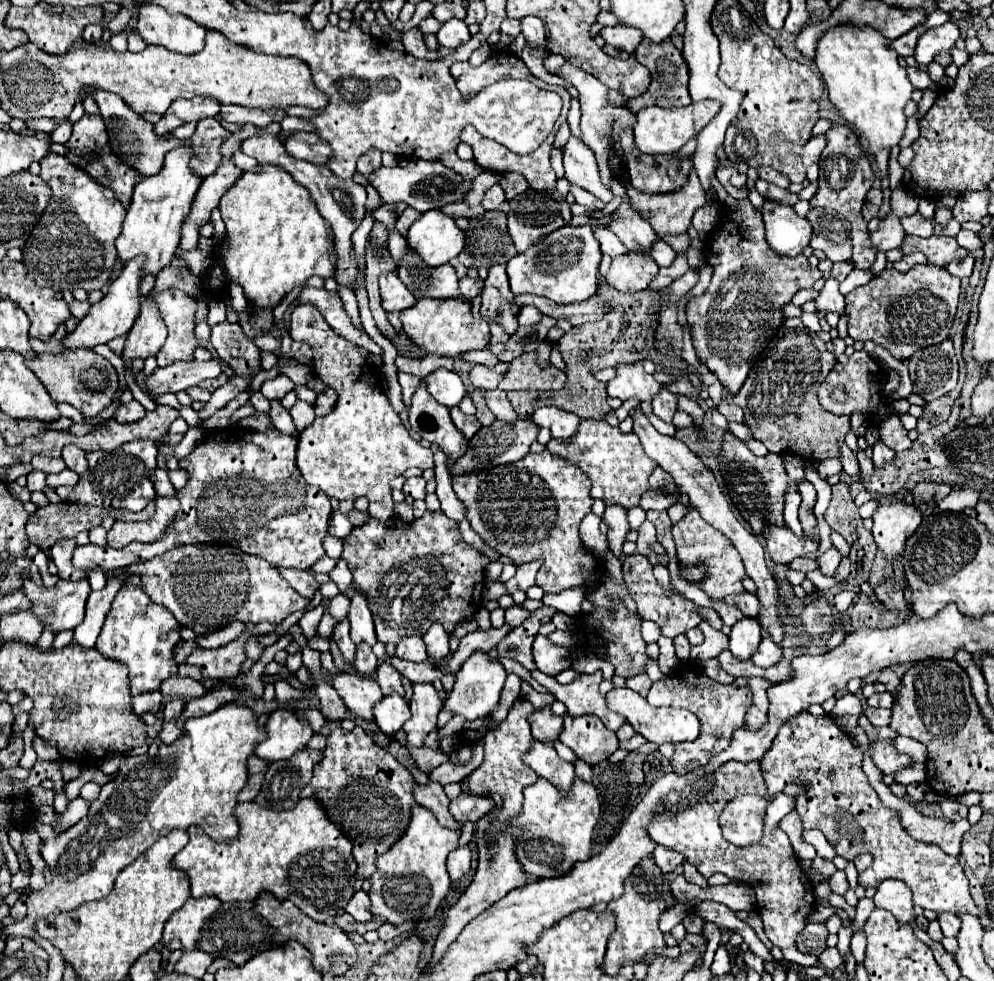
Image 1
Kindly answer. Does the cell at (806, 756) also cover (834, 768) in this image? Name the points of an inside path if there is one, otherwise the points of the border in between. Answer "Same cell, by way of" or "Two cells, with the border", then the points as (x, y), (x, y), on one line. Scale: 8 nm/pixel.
Same cell, by way of (810, 752)

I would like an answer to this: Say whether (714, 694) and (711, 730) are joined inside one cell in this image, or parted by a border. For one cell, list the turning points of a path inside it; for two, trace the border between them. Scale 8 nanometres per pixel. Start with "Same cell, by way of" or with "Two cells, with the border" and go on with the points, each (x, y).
Same cell, by way of (725, 703)

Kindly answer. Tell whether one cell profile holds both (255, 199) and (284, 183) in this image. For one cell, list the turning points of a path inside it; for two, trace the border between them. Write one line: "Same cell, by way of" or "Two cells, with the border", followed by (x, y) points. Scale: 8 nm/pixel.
Same cell, by way of (271, 193)

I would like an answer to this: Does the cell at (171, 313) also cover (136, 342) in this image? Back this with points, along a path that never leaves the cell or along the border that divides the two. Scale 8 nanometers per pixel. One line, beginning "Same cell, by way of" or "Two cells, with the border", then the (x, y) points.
Two cells, with the border (148, 298), (153, 303), (156, 303), (158, 312), (167, 326), (167, 340), (160, 352), (158, 352), (157, 357)

